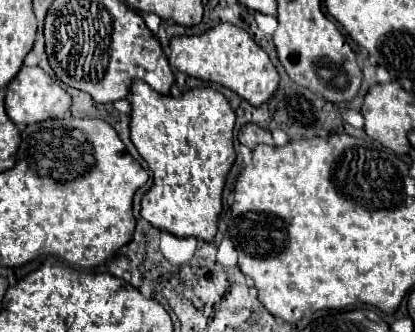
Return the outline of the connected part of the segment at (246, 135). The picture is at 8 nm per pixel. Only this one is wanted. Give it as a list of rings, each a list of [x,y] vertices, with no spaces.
[[[244,124],[238,132],[238,140],[240,144],[248,146],[250,150],[254,150],[258,144],[272,144],[274,146],[274,140],[272,140],[272,134],[264,128],[260,128],[258,124]]]

